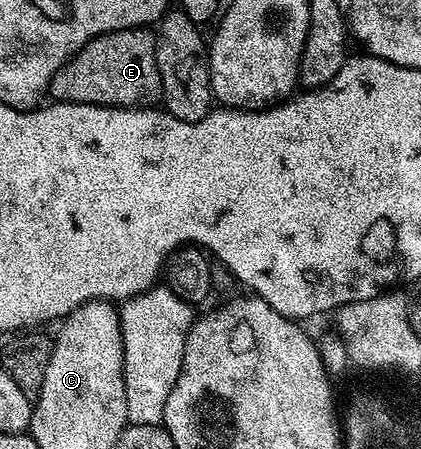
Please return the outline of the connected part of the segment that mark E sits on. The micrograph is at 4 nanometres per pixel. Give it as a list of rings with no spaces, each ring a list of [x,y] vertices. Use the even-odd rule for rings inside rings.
[[[150,28],[118,29],[115,33],[102,33],[84,45],[71,60],[65,62],[53,75],[49,86],[52,102],[69,101],[73,105],[114,105],[120,109],[142,109],[160,104],[163,88],[157,71],[155,54],[156,34]]]

